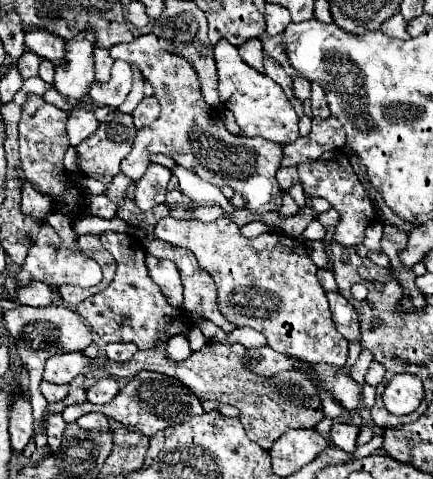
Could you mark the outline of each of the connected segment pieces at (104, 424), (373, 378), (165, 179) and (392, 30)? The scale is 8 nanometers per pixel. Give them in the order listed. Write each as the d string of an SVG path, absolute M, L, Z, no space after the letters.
M92 412L80 417L76 423L85 430L107 430L110 429L108 418L99 413Z
M373 362L373 364L369 366L369 372L365 374L365 384L377 386L377 384L383 380L383 376L385 376L385 366L383 366L381 362Z
M149 164L145 176L135 182L137 190L135 190L135 202L137 206L147 212L157 204L165 202L165 192L167 192L167 184L171 178L171 170L161 166L161 164Z
M401 14L385 20L383 26L381 26L381 30L383 30L387 36L393 36L393 38L411 38L411 36L407 34L407 22L403 20Z

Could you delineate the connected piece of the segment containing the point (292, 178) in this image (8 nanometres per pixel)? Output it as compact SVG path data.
M289 166L289 168L279 168L279 170L277 170L277 182L279 182L281 190L289 190L293 184L297 184L297 182L299 182L297 168L295 168L295 166Z

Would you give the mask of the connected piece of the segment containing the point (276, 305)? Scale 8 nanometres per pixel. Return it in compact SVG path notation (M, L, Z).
M167 216L157 222L153 228L153 236L159 240L165 240L173 246L187 248L195 254L203 270L207 270L215 282L217 282L217 302L219 312L233 322L235 326L249 326L257 332L265 334L269 346L281 354L295 356L299 360L311 362L311 364L331 364L331 366L345 366L347 360L347 340L337 332L331 312L327 306L325 290L321 288L317 280L317 266L309 258L307 252L295 252L293 246L283 244L283 236L279 242L277 232L261 234L259 238L245 238L237 224L229 222L227 216L221 216L215 222L201 222L201 220L177 220L173 216Z

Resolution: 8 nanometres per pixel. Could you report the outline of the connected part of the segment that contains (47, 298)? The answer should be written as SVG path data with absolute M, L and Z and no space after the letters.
M43 282L31 284L29 288L21 288L15 292L15 304L49 306L49 304L57 304L57 302L59 302L57 290L53 290L49 284L43 284Z

